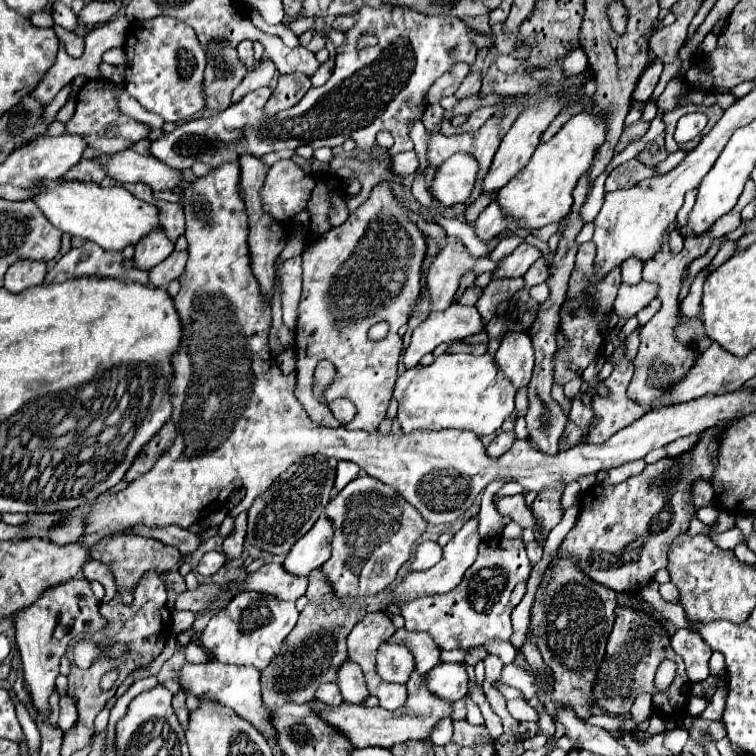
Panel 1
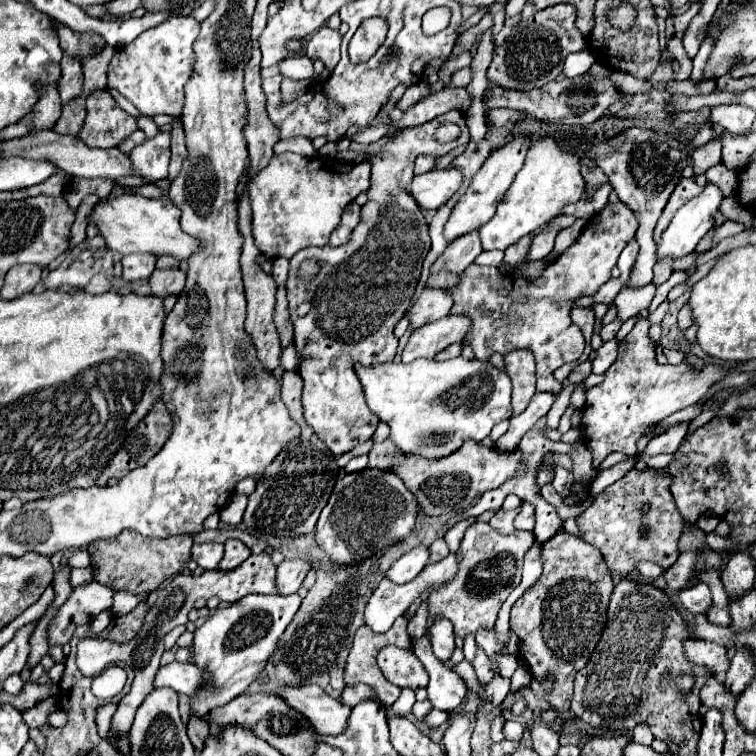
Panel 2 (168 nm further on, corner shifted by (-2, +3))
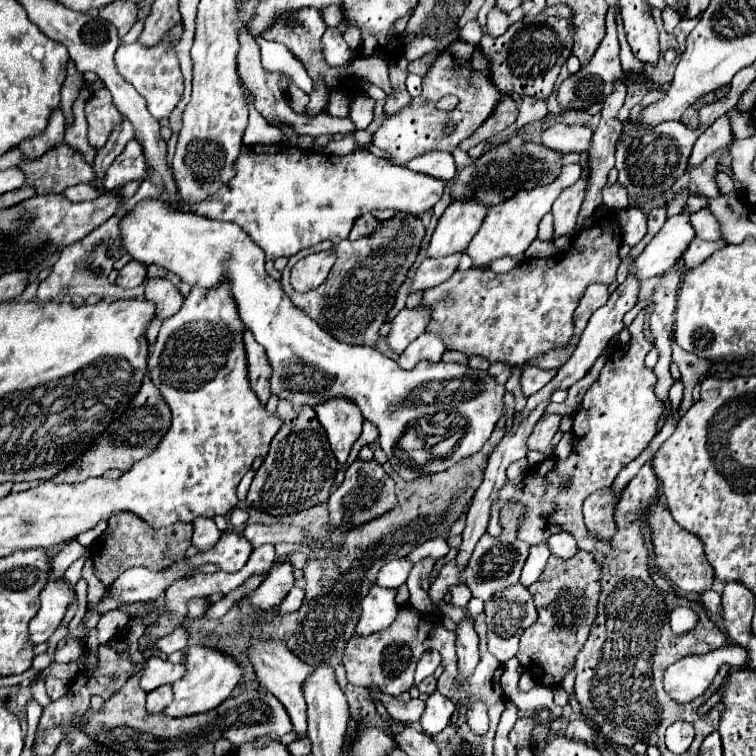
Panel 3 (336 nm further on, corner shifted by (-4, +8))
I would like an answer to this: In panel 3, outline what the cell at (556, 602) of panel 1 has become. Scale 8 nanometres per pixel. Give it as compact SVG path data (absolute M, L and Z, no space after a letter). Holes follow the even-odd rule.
M580 550L570 560L560 560L554 556L548 558L544 572L530 586L534 604L538 608L538 622L532 624L526 634L522 634L516 658L522 664L522 668L538 680L538 684L544 684L548 688L560 686L562 676L574 664L578 650L588 640L594 616L598 614L598 576L600 562L590 552Z

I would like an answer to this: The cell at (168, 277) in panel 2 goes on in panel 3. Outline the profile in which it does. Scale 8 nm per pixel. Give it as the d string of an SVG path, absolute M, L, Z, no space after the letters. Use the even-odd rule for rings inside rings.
M152 278L152 280L148 280L144 296L146 296L146 300L154 302L156 318L160 318L160 320L166 320L166 318L174 316L180 310L182 302L184 302L180 292L166 278Z

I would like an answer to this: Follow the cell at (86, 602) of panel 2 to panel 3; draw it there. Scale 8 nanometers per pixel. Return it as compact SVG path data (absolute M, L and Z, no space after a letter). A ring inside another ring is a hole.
M128 568L120 578L110 586L110 598L100 600L96 612L104 614L110 612L122 604L132 604L132 602L148 602L156 600L166 588L184 578L184 576L194 576L194 570L186 568L180 572L152 572L148 568Z

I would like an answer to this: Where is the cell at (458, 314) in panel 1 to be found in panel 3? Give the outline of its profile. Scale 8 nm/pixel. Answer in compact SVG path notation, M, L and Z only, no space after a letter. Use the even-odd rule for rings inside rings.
M424 332L422 336L418 336L398 358L400 368L404 370L412 370L418 362L428 360L428 362L440 362L444 354L444 344L440 340L440 336L432 336L428 332Z

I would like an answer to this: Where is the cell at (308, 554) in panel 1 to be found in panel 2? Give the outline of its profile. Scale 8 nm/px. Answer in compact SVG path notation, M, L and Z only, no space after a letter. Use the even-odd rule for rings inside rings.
M308 557L282 561L278 565L278 575L276 575L276 583L278 583L280 595L296 593L310 569L312 569L312 561Z

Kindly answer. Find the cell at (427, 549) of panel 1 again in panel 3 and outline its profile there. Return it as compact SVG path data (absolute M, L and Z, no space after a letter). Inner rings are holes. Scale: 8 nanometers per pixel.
M398 558L398 560L392 560L388 564L384 564L378 572L378 578L376 578L376 584L382 586L382 588L398 588L406 582L408 578L408 572L410 572L412 564L404 558Z

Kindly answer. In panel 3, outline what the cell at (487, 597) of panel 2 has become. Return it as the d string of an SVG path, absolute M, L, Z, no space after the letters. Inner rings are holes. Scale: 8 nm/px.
M504 524L502 526L502 534L500 536L490 536L490 534L484 534L476 548L474 548L474 554L470 558L470 564L464 572L458 572L456 568L456 562L448 562L442 570L440 570L440 576L436 578L436 582L430 586L428 590L428 596L432 598L432 602L440 602L444 598L444 594L448 592L450 584L458 584L458 582L464 582L470 590L472 590L472 596L474 598L480 598L480 600L490 600L494 594L498 594L502 588L508 588L510 584L516 584L518 578L520 578L520 570L528 558L528 550L530 546L522 540L518 540L516 536L516 526L508 526ZM500 544L502 544L502 554L500 554Z

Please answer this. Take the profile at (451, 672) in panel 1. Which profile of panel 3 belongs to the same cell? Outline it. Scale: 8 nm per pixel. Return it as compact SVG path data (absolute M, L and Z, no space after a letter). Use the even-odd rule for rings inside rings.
M440 692L430 694L430 698L426 702L426 710L420 718L422 732L426 736L434 738L438 732L442 732L450 724L452 712L454 712L454 704L446 696L442 696Z

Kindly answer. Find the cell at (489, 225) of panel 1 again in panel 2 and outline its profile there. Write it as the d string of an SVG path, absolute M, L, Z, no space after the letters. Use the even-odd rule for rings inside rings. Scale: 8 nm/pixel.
M474 229L448 245L444 255L434 263L432 273L440 271L440 269L448 269L452 273L462 273L480 253L482 253L482 243L480 243L478 229Z

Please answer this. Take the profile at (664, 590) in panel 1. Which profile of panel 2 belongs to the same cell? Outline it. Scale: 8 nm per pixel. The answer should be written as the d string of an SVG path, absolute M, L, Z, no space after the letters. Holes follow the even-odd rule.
M698 583L694 587L688 587L684 591L678 591L678 601L690 611L690 613L704 613L712 605L712 595L708 585Z

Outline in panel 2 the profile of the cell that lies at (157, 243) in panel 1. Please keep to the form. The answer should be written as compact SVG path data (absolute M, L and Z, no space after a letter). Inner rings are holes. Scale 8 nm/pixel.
M130 253L122 257L122 267L124 267L122 277L126 281L148 279L156 267L156 255L154 253Z

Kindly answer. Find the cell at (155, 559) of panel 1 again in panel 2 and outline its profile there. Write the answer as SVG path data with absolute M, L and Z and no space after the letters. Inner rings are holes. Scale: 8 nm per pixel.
M132 531L120 533L120 537L114 539L100 539L88 545L88 553L92 559L92 571L94 579L98 581L98 569L100 569L100 583L108 585L114 591L126 591L132 595L152 593L156 591L166 579L180 573L186 561L190 561L190 549L192 539L190 535L176 535L168 539L152 539L144 537Z

